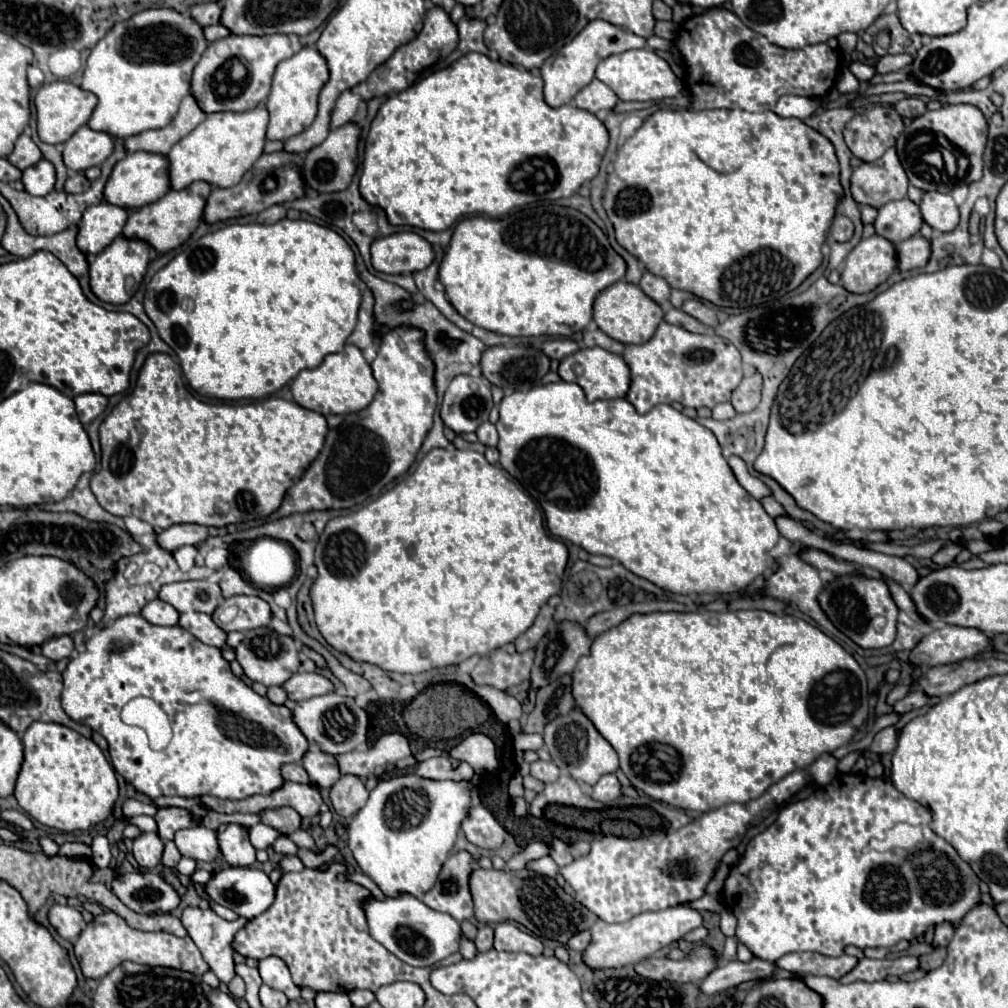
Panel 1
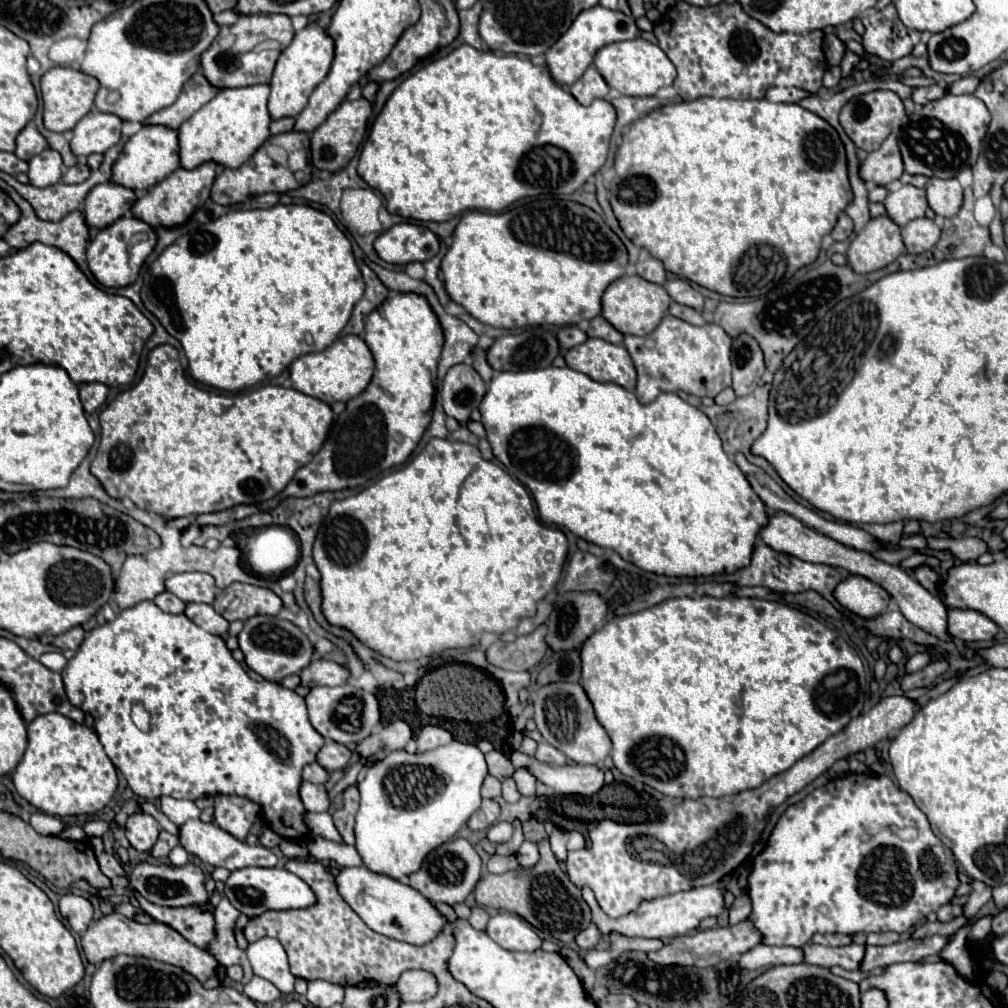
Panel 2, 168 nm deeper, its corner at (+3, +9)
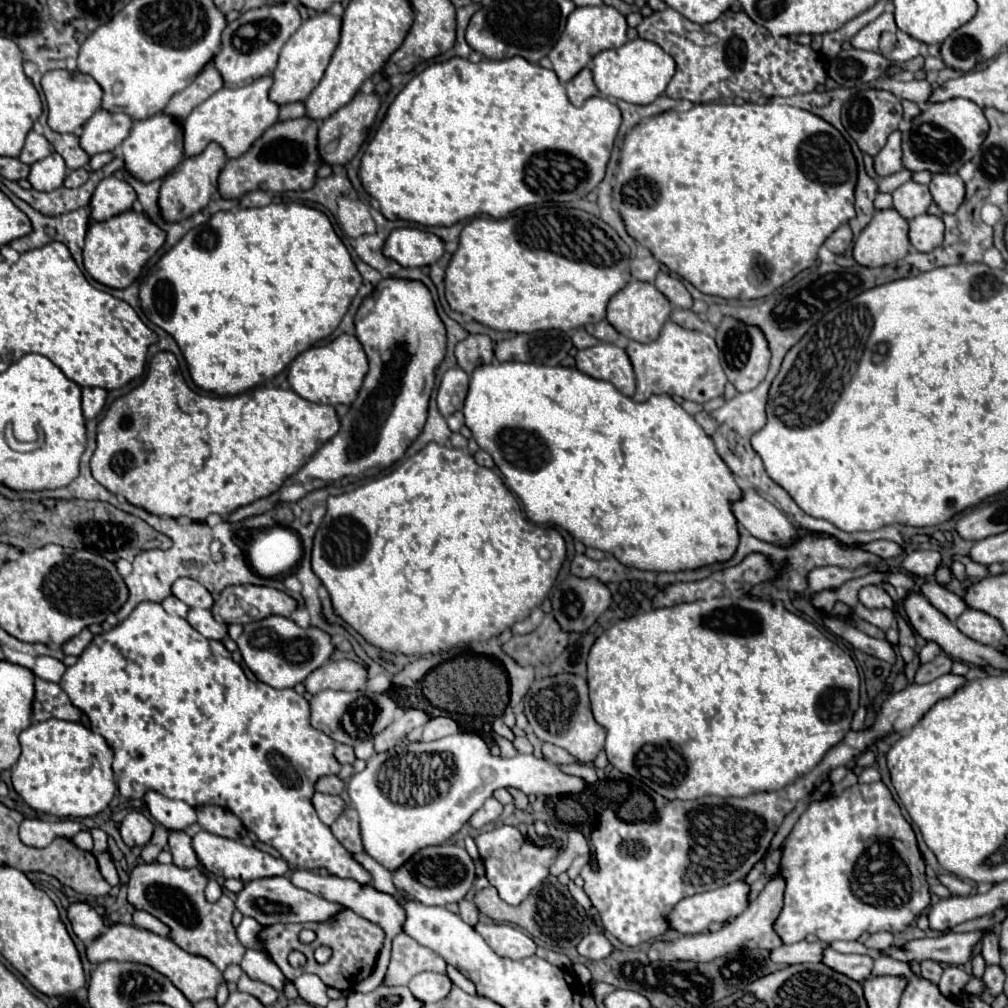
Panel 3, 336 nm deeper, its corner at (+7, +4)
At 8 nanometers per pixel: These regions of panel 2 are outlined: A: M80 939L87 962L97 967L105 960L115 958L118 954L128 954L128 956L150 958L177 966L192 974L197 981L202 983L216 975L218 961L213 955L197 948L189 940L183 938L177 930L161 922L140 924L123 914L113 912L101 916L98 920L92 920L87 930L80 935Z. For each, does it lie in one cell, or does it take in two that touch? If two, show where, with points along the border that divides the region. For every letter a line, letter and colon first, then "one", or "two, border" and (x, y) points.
A: one

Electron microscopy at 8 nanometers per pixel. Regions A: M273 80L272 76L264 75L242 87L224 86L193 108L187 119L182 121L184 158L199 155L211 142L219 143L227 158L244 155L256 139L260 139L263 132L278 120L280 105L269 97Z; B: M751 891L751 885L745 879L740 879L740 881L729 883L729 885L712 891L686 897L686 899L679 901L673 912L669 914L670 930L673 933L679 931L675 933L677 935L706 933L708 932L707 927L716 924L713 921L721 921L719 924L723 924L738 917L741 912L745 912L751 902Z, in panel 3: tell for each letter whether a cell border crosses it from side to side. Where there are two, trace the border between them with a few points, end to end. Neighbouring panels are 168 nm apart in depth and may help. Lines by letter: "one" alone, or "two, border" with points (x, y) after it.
A: one
B: one

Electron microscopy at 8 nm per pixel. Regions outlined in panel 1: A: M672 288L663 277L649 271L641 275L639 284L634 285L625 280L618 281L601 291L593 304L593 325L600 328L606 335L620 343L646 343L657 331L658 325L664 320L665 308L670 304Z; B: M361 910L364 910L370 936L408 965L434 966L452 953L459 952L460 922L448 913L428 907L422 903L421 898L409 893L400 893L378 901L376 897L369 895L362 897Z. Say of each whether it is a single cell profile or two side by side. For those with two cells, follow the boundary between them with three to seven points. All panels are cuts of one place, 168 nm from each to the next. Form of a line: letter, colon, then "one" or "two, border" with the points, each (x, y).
A: two, border (639, 284), (638, 286), (653, 300), (665, 307)
B: one

